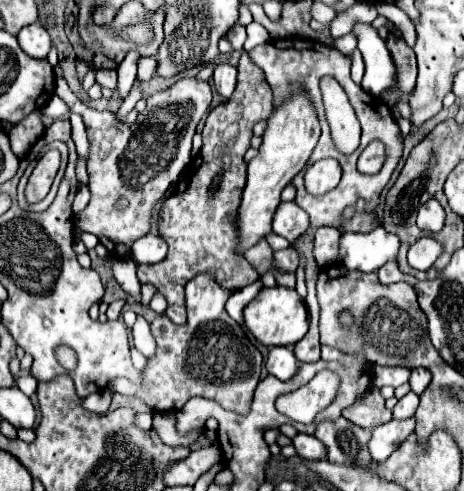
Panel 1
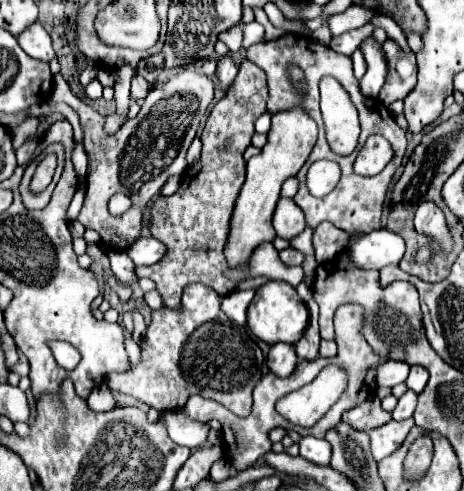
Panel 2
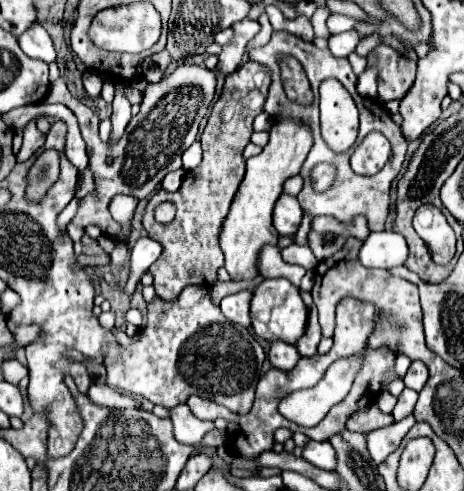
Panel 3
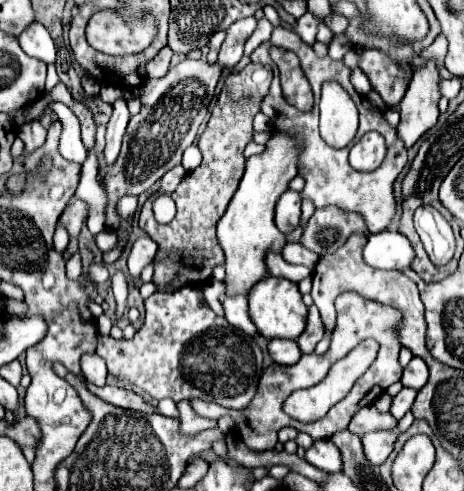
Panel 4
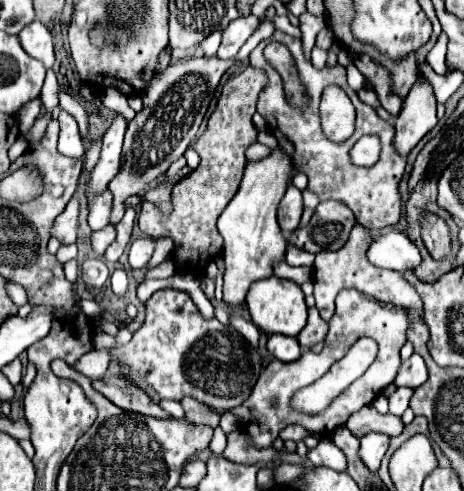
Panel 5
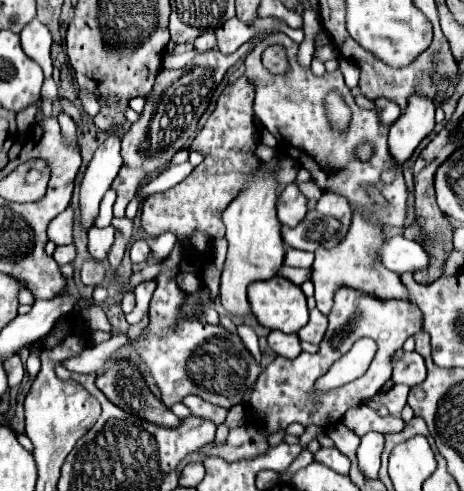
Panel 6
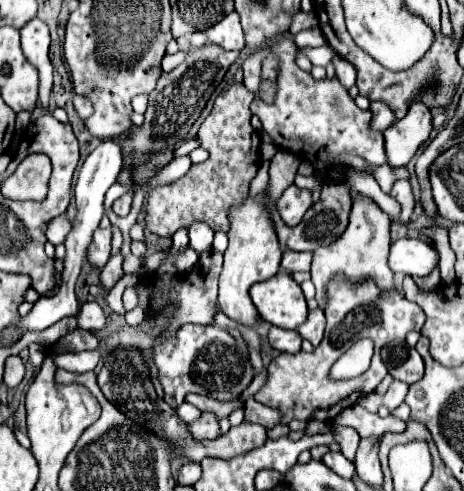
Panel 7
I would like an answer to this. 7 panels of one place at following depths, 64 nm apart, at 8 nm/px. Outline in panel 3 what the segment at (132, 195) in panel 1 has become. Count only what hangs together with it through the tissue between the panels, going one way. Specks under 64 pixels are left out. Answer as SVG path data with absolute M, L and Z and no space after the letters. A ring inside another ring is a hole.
M184 64L176 68L170 76L162 78L160 82L148 84L140 112L132 116L132 120L128 122L124 136L120 136L116 144L110 144L100 140L98 134L100 118L96 116L96 112L86 104L82 104L80 100L76 100L74 96L70 96L66 82L58 78L50 86L46 102L66 104L78 118L80 132L90 156L90 170L94 174L96 184L94 192L80 200L78 214L72 222L82 228L94 224L102 230L104 236L112 236L112 240L118 240L122 234L122 226L108 212L110 198L114 194L130 194L136 200L148 198L152 192L156 192L156 188L160 186L160 182L168 172L182 168L182 152L196 140L198 124L208 112L208 106L214 98L214 90L216 90L216 74L206 70L204 66Z

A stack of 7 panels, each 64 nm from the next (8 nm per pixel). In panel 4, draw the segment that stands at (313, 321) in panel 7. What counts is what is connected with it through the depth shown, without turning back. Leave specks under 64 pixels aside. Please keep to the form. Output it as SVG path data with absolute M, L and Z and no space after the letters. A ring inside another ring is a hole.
M310 306L308 308L308 324L306 324L306 330L302 332L302 338L298 338L298 346L304 354L312 354L316 344L322 340L324 336L324 326L320 322L320 316L318 316L318 308L316 306Z

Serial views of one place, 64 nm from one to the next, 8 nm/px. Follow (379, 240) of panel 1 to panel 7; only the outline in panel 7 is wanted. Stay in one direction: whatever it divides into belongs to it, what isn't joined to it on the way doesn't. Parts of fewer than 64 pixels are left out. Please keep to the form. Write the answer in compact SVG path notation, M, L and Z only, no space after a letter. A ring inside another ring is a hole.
M400 238L390 244L388 266L392 272L426 276L436 264L438 264L438 252L428 242Z

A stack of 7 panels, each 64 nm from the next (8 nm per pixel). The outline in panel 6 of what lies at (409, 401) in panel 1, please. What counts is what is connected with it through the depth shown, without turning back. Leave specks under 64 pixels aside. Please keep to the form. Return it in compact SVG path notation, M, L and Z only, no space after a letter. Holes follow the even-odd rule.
M396 384L396 386L392 386L388 392L379 392L370 398L366 404L376 411L381 405L384 405L390 410L392 416L400 416L402 408L406 406L408 392L410 392L408 386L404 386L404 384Z

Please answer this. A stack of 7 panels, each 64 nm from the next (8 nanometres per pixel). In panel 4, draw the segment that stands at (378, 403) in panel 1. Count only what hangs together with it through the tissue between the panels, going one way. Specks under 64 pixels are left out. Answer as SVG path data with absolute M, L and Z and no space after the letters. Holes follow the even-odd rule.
M366 406L364 410L356 412L348 430L352 430L358 436L364 436L372 430L388 430L394 428L398 422L394 420L392 414L382 414L376 410L376 406Z

